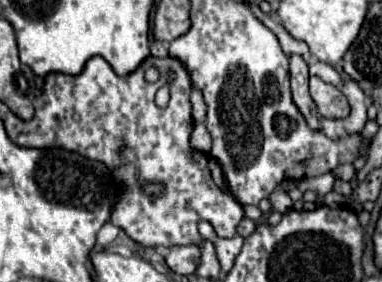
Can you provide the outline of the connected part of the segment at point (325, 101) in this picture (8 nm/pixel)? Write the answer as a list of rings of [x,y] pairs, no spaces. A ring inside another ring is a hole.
[[[313,76],[309,82],[309,92],[313,102],[317,104],[317,112],[321,114],[321,118],[339,120],[349,116],[349,102],[337,86],[325,84],[323,80]]]

